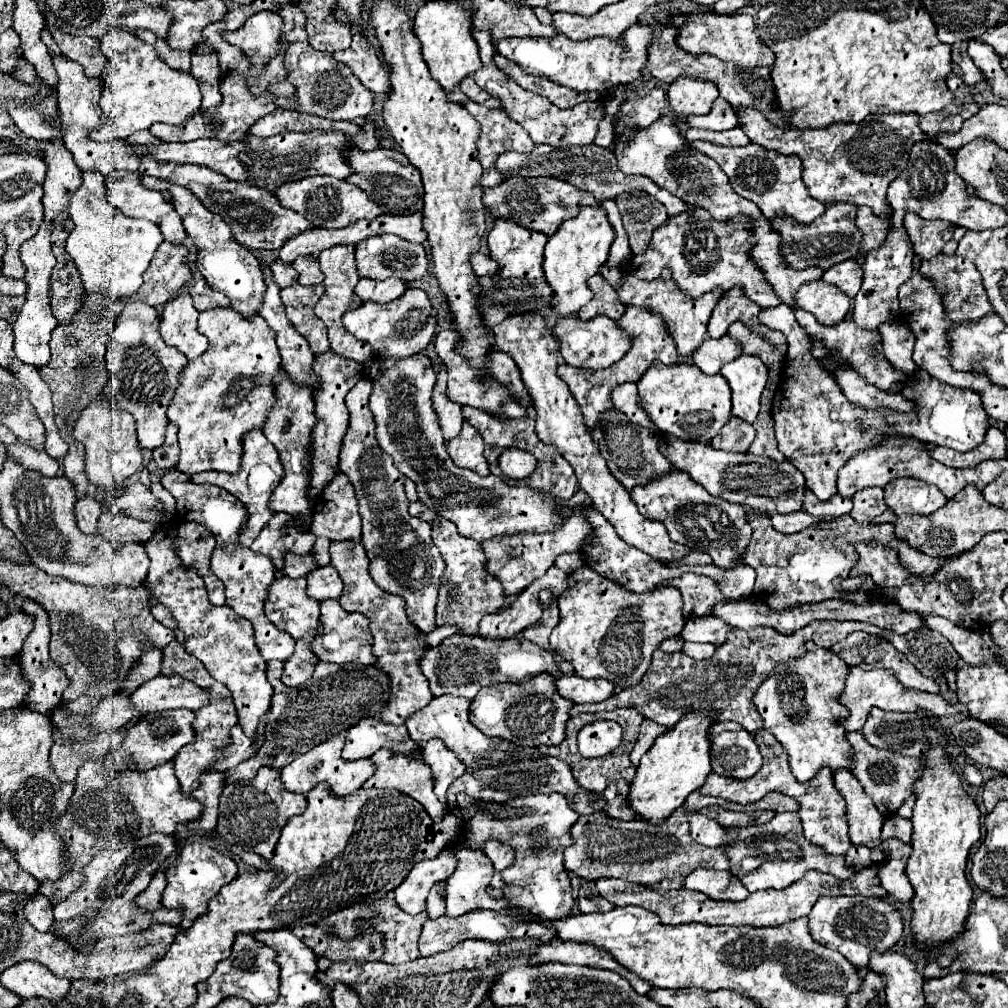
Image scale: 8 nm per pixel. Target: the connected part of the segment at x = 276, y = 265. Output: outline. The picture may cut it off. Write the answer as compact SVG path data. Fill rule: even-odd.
M275 260L271 264L271 270L273 270L273 278L279 284L279 288L287 288L289 284L297 280L297 270L291 264L285 264L281 260Z

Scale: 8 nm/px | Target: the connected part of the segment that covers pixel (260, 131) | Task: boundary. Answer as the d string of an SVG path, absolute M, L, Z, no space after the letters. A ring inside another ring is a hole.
M277 108L275 112L259 118L253 128L249 128L251 136L273 136L277 132L285 130L297 130L297 132L309 132L309 130L335 130L335 132L345 132L345 134L357 134L359 126L355 122L335 122L327 118L317 118L313 114L299 114L295 110L285 110Z

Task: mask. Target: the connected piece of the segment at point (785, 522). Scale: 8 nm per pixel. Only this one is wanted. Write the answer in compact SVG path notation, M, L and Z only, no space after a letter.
M793 512L789 516L777 516L773 514L771 516L771 522L773 522L773 528L783 532L783 534L793 534L793 532L799 532L803 528L809 528L811 524L815 522L831 522L833 516L811 516L807 512Z

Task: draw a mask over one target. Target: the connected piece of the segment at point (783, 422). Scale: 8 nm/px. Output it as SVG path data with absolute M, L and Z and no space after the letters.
M779 304L775 308L761 310L761 322L767 328L779 330L787 338L787 362L783 370L783 380L773 404L775 436L783 456L803 472L807 488L819 498L829 500L837 494L837 472L849 456L855 452L873 448L881 444L887 436L905 436L933 446L947 446L957 452L969 452L977 448L989 428L987 412L983 410L977 392L967 388L953 388L933 380L927 372L913 372L901 390L905 400L915 402L913 412L895 412L887 408L865 410L847 400L847 396L837 388L837 382L813 360L809 352L809 336L797 324L795 312L789 304Z

